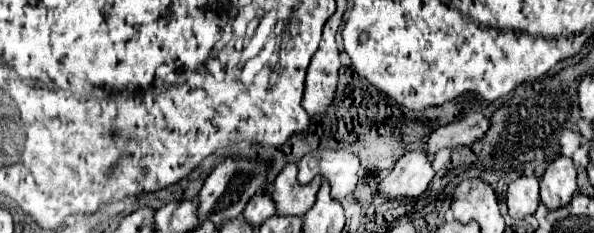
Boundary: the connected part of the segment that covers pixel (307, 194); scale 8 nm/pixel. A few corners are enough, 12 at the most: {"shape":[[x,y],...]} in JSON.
{"shape":[[290,162],[274,180],[278,214],[304,216],[316,200],[322,176],[308,184]]}

